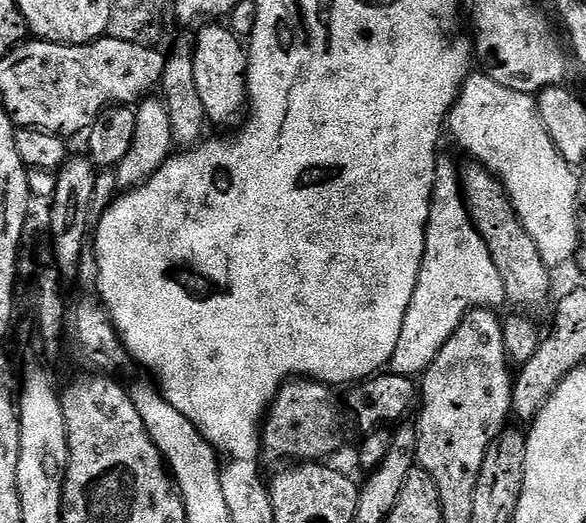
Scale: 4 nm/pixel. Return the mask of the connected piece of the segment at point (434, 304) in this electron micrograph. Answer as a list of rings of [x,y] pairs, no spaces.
[[[440,156],[435,163],[435,182],[419,282],[401,327],[401,339],[389,362],[390,372],[418,378],[434,364],[441,349],[449,343],[472,309],[499,307],[502,301],[507,300],[503,272],[494,262],[487,240],[471,221],[467,202],[463,199],[460,170],[457,165],[455,169],[449,158]]]

